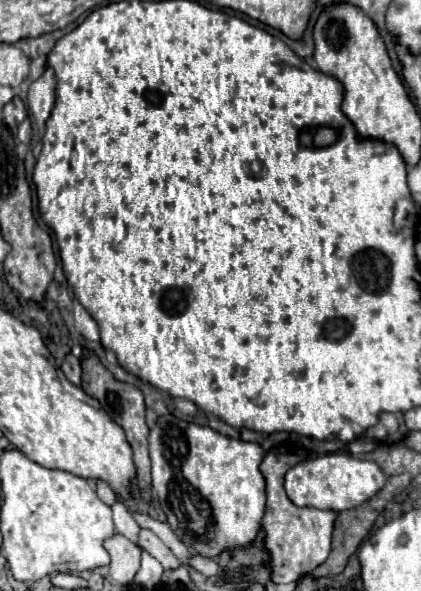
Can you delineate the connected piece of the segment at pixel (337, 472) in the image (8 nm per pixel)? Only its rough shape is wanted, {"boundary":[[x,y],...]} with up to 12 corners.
{"boundary":[[347,452],[296,464],[296,506],[342,512],[386,484],[376,462]]}

